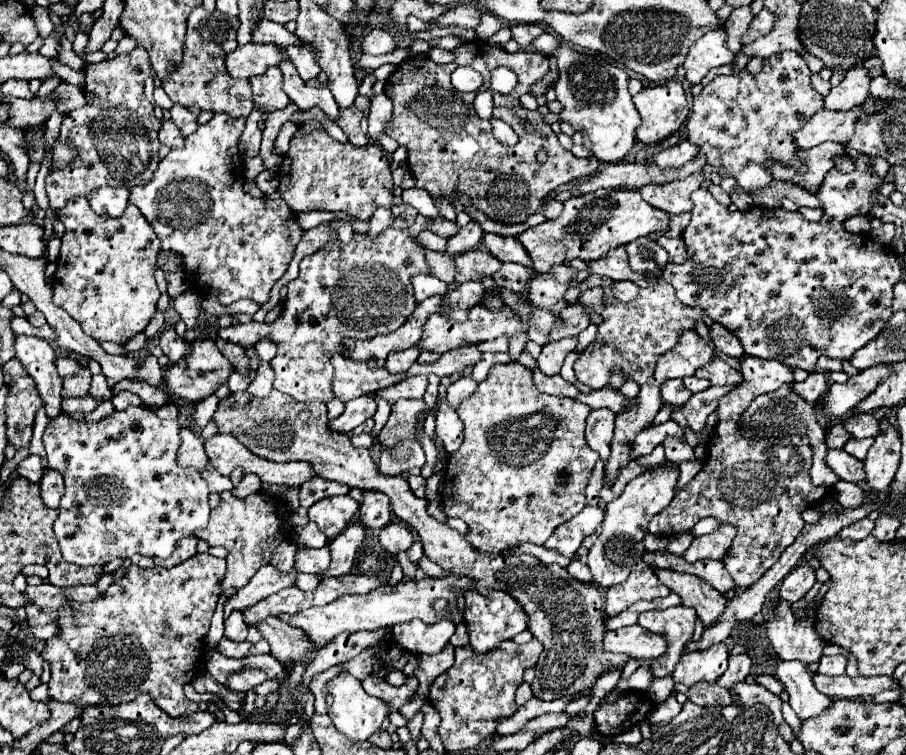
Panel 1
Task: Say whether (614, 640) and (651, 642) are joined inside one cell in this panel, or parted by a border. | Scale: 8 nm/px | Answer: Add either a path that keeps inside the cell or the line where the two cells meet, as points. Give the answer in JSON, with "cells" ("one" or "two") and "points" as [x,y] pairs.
{"cells":"one","points":[[632,640]]}

